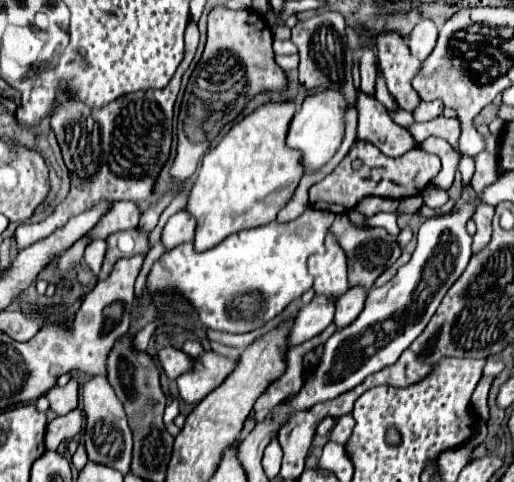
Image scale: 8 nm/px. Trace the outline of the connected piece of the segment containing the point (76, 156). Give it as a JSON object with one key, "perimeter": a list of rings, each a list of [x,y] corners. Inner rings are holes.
{"perimeter":[[[190,22],[186,28],[186,52],[184,60],[172,76],[170,84],[162,90],[140,90],[126,94],[110,106],[88,108],[74,98],[68,98],[66,92],[58,94],[58,104],[52,112],[52,130],[60,142],[64,162],[70,170],[72,190],[68,198],[42,222],[20,224],[16,228],[18,250],[32,246],[34,242],[50,236],[56,228],[62,228],[72,216],[90,210],[96,202],[110,200],[132,200],[146,202],[154,194],[156,178],[170,156],[172,146],[172,108],[180,90],[180,78],[190,66],[196,48],[198,48],[198,26]]]}

